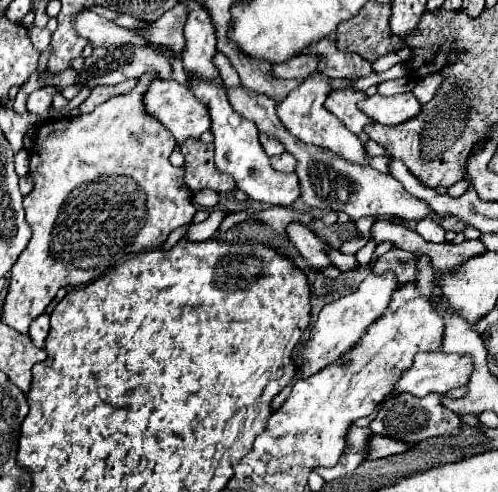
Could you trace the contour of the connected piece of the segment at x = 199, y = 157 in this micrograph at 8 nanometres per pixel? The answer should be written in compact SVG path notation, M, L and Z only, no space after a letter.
M198 138L184 140L180 146L184 154L184 184L194 194L200 190L214 192L230 192L234 190L234 180L228 174L222 174L214 166L214 148L212 144L204 144Z

